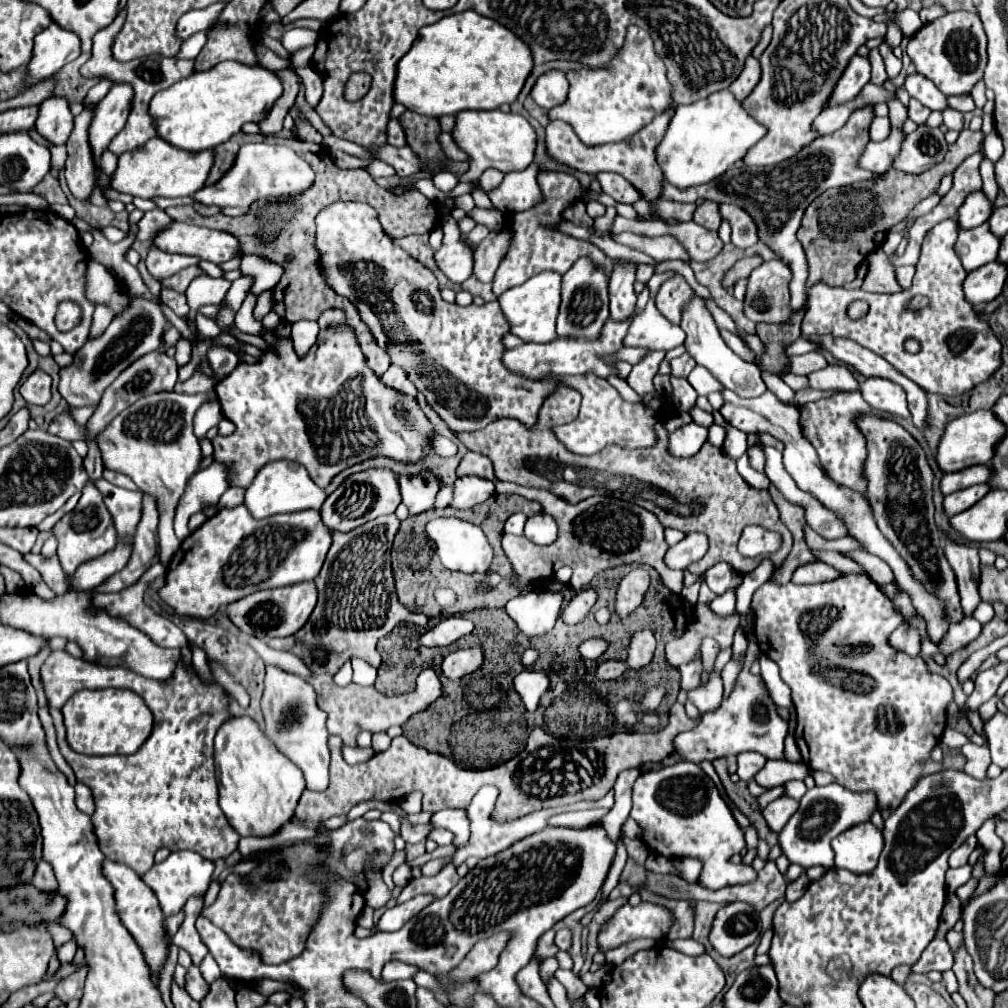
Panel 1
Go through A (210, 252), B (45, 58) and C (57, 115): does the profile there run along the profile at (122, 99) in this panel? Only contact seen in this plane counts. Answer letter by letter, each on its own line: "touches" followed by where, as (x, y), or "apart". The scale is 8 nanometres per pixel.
A: apart
B: apart
C: apart

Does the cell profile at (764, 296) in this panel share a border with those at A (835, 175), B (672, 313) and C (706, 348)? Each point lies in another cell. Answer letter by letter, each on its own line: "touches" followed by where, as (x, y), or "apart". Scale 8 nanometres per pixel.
A: touches (789, 283)
B: apart
C: apart

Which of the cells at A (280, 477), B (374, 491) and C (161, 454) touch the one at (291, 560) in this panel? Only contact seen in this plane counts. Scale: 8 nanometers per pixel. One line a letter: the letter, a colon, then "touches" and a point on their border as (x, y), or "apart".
A: touches (276, 513)
B: touches (323, 522)
C: touches (174, 554)

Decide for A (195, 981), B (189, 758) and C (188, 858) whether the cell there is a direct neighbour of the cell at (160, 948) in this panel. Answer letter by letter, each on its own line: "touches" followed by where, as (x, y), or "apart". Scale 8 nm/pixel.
A: apart
B: touches (125, 865)
C: touches (155, 896)

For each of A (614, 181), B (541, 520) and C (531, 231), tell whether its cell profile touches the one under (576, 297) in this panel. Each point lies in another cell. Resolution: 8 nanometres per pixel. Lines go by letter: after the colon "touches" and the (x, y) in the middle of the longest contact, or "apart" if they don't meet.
A: apart
B: apart
C: touches (592, 262)

